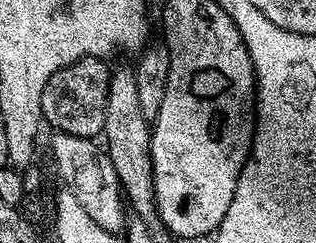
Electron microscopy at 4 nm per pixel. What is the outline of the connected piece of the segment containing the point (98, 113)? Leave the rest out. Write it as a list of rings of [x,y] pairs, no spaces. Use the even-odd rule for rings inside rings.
[[[86,55],[81,61],[70,63],[65,69],[53,73],[49,81],[45,81],[45,89],[41,93],[41,109],[43,118],[52,123],[55,131],[64,131],[86,139],[98,136],[103,130],[105,121],[105,101],[109,93],[111,74],[102,58]]]

